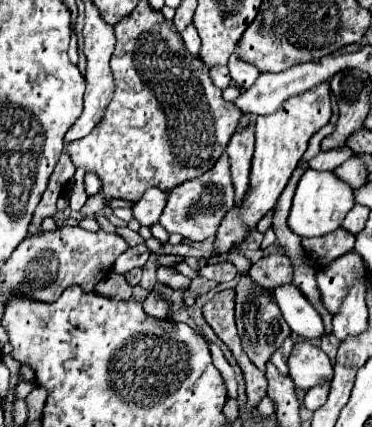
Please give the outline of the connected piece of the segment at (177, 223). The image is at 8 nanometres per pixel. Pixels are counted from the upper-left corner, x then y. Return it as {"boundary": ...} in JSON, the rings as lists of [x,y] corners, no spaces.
{"boundary":[[[224,153],[216,167],[188,183],[182,183],[180,187],[174,187],[168,193],[168,203],[160,215],[160,225],[168,233],[178,233],[188,241],[204,241],[216,235],[222,217],[226,211],[234,205],[234,187],[230,179],[230,167],[228,167],[228,155]]]}

